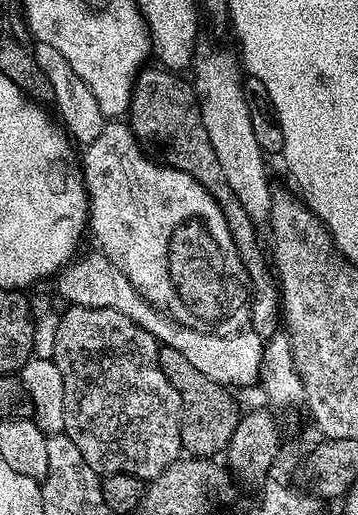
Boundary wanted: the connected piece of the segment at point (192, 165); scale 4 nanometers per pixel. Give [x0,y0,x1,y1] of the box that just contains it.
[127,65,279,341]

